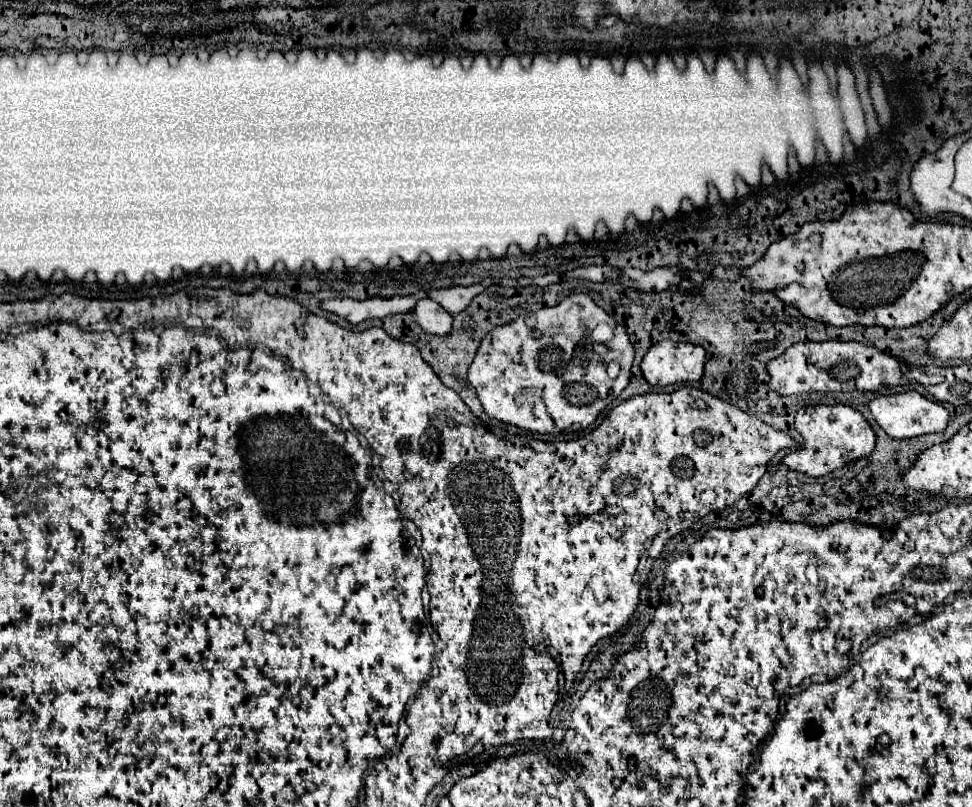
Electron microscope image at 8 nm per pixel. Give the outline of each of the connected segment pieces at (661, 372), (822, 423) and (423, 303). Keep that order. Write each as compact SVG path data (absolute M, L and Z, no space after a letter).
M658 341L642 361L644 379L650 385L674 385L700 381L704 375L706 351L700 345L682 341Z
M816 405L802 407L796 415L796 429L804 437L804 445L782 459L792 471L800 471L812 477L822 477L836 469L842 469L850 461L868 457L876 447L876 433L862 413L848 405Z
M420 299L414 307L414 317L426 333L448 335L452 331L452 315L432 299Z

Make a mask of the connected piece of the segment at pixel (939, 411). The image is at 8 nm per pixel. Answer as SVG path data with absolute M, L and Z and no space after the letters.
M906 391L900 395L888 395L888 397L880 395L880 397L872 399L868 407L870 407L876 423L890 437L896 437L896 439L910 439L910 437L918 437L918 435L926 435L926 433L944 431L948 425L948 419L950 419L950 413L944 409L942 403L926 399L918 391Z

